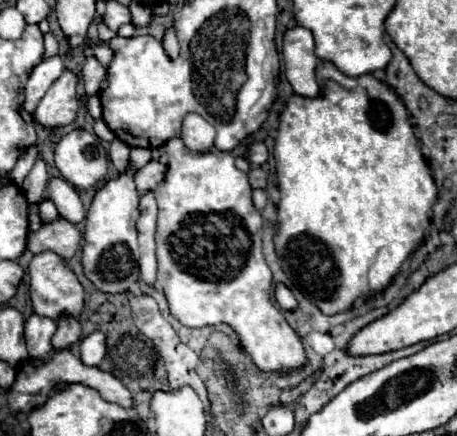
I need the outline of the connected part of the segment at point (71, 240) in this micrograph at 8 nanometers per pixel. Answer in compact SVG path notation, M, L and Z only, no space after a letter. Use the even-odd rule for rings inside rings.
M59 216L53 222L41 224L39 230L29 232L27 250L33 254L51 250L51 252L59 254L61 258L71 258L77 252L79 240L81 240L79 230L69 220Z

